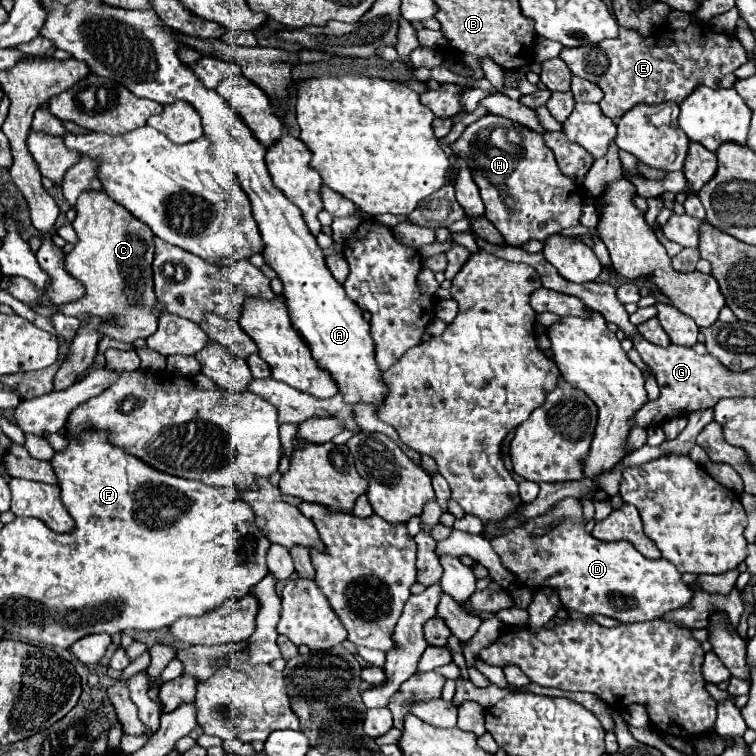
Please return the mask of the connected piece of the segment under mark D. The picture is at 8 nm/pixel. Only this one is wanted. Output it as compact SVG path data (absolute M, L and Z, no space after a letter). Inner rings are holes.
M576 497L562 499L544 515L490 537L490 545L522 587L530 585L536 591L554 589L566 609L584 615L606 615L622 623L650 621L692 599L690 587L682 583L676 567L664 557L648 559L628 541L606 543L592 537L586 531L582 503ZM532 529L542 529L544 533L532 535Z

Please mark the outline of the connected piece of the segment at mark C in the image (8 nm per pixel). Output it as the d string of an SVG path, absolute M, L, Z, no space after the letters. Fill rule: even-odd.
M88 191L78 197L74 231L78 233L76 247L66 255L66 271L84 285L84 297L62 305L64 315L78 317L82 323L92 317L102 317L98 331L122 343L148 339L158 327L156 295L152 283L154 233L122 205L112 201L104 191Z

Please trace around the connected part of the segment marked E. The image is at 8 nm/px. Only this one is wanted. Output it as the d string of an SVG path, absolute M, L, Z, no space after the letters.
M690 23L686 29L663 32L642 37L638 31L618 27L616 39L604 39L596 45L576 49L562 49L560 59L574 75L592 81L602 89L604 97L599 106L610 119L620 119L638 103L680 103L698 85L708 85L714 89L732 87L736 83L734 71L748 61L746 51L734 33L718 33L708 23Z

